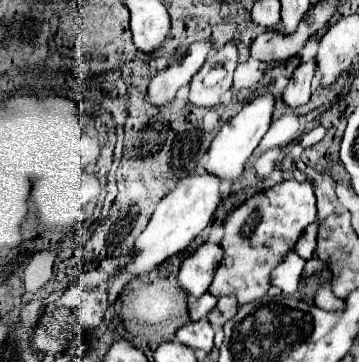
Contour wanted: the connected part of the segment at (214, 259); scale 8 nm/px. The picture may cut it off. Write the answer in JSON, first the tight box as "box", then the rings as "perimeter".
{"box":[177,241,223,297],"perimeter":[[[207,241],[197,247],[197,251],[185,257],[181,263],[181,271],[177,275],[181,287],[193,297],[201,297],[203,293],[207,293],[207,287],[211,285],[213,275],[219,267],[221,255],[223,251],[215,243]]]}

